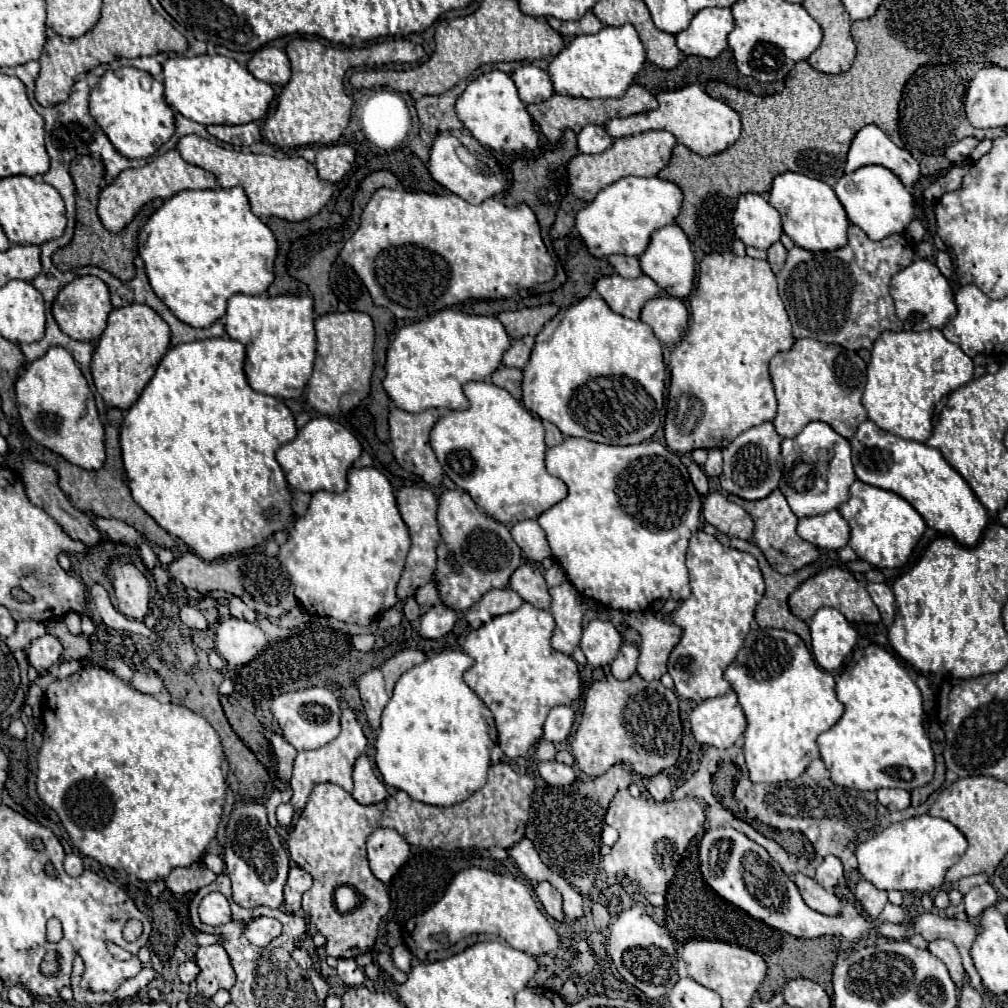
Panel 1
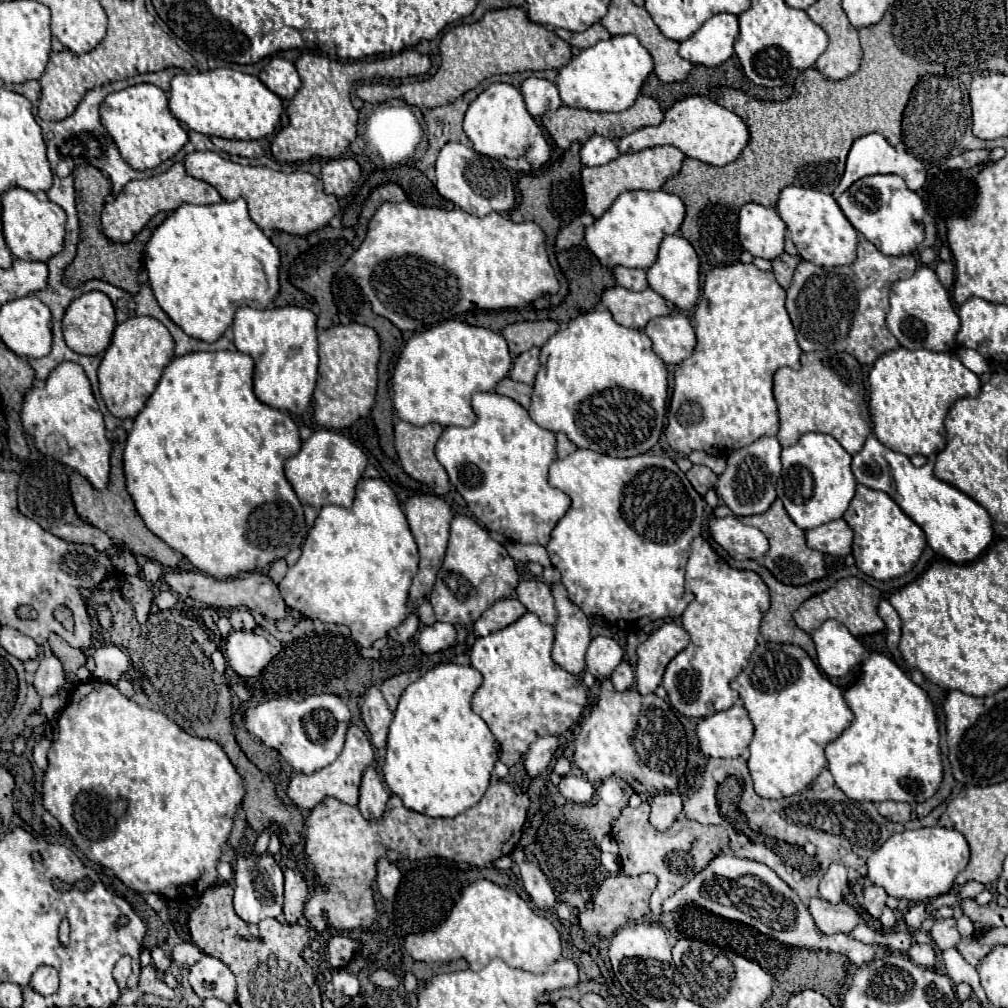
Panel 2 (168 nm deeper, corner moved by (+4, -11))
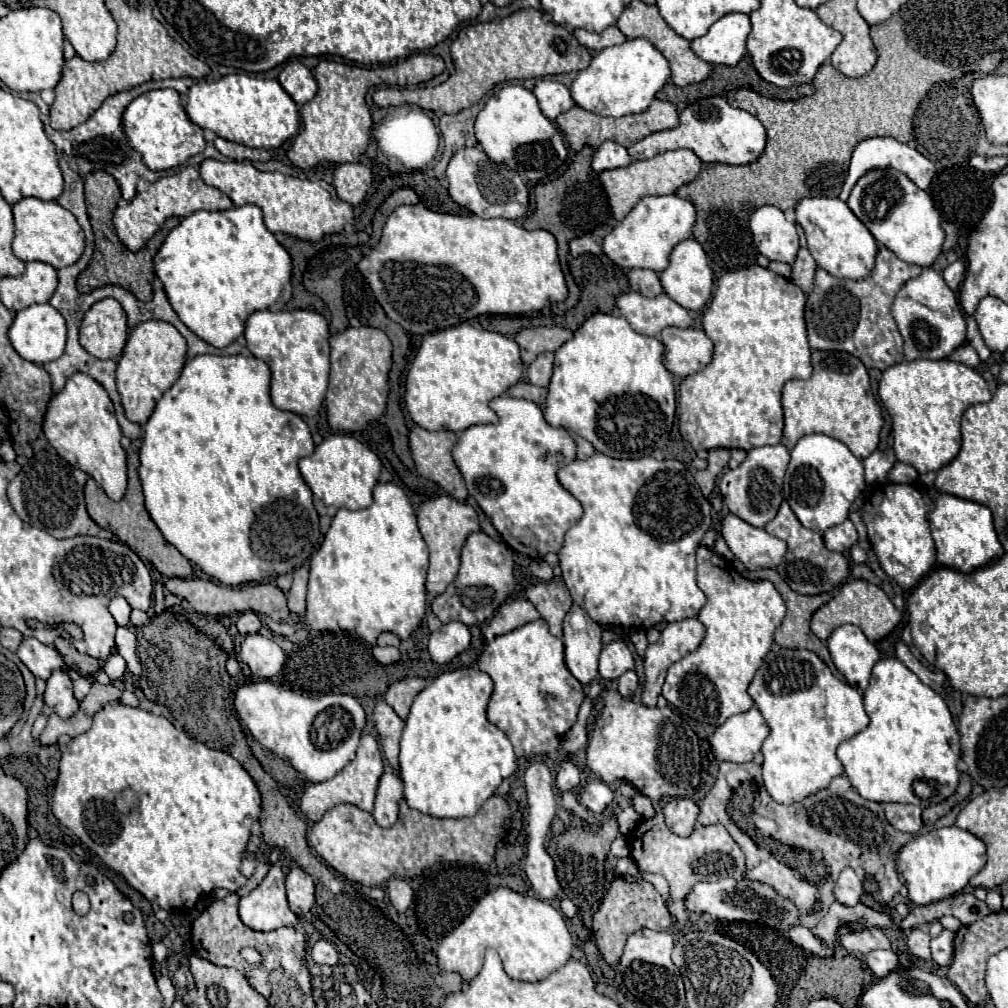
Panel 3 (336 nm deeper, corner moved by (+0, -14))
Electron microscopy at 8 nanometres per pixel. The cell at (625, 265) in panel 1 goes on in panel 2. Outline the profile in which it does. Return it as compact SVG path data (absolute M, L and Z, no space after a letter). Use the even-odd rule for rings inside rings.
M615 267L613 269L617 285L629 289L629 291L643 291L649 287L645 279L645 269L629 269L629 267Z

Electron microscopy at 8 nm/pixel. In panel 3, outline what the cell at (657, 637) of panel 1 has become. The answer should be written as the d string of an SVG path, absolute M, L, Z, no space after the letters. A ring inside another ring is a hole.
M687 618L667 624L655 644L649 644L645 654L645 686L641 700L645 706L655 706L661 694L667 668L679 658L693 652L705 636L705 628L699 618Z

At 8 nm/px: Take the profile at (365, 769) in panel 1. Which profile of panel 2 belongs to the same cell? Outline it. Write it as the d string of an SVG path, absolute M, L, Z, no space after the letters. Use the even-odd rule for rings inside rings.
M365 769L363 781L359 787L359 811L365 819L377 819L383 815L385 805L389 801L389 791L379 779L375 769Z

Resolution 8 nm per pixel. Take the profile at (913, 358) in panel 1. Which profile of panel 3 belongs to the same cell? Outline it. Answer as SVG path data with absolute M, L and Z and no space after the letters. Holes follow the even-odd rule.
M913 360L895 364L883 372L879 398L893 418L895 458L925 474L941 470L959 454L963 412L973 404L989 402L991 392L983 376L961 362Z

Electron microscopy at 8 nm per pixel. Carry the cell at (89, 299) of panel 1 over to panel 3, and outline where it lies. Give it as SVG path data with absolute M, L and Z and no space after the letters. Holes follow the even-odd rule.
M105 298L89 308L79 330L81 346L89 354L101 360L119 358L129 336L127 314L115 298Z

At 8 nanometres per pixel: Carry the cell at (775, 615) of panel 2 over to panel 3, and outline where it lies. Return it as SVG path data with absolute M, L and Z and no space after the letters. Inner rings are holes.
M745 570L743 576L749 578L749 580L769 580L769 582L773 582L775 588L779 590L779 594L783 596L785 604L787 604L787 616L785 616L783 624L777 628L777 632L775 632L775 642L777 642L779 646L783 646L783 648L805 648L805 650L815 652L815 654L829 666L831 672L837 678L843 680L844 677L839 673L834 663L831 662L831 654L829 654L827 642L821 642L821 640L811 632L811 628L809 628L809 620L811 620L813 612L815 612L817 608L821 608L823 604L827 604L833 596L831 596L831 594L817 594L817 596L803 596L803 594L797 594L797 592L793 592L793 590L787 586L787 582L785 582L775 570L757 570L757 572Z

